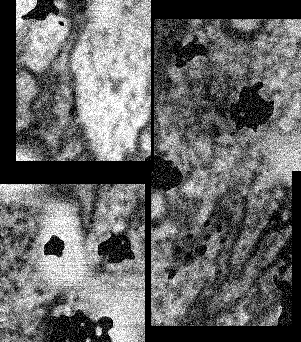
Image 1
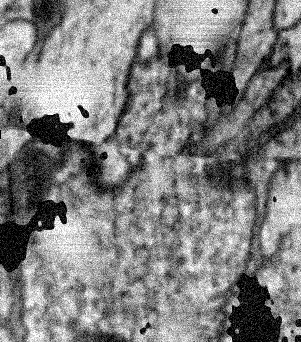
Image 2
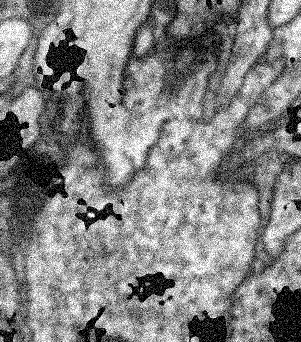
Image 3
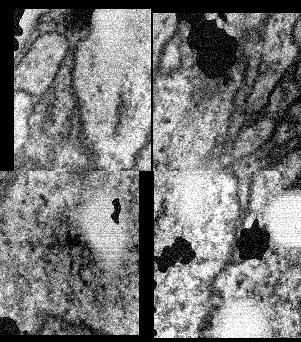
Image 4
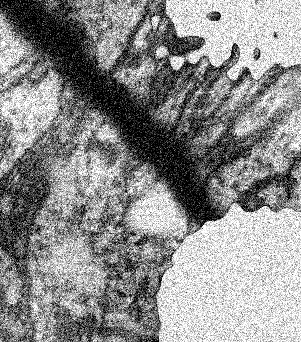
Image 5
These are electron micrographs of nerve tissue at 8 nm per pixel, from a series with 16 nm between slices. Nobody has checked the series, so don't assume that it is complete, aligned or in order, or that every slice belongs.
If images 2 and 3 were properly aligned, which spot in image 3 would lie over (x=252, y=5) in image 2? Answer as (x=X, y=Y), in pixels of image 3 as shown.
(x=247, y=2)

